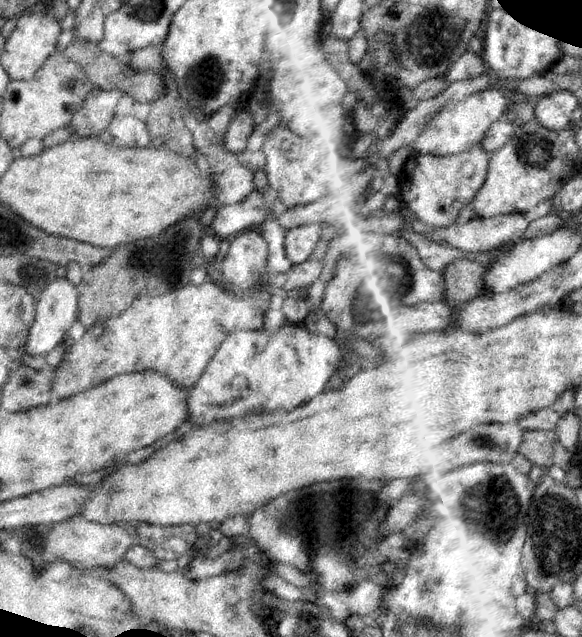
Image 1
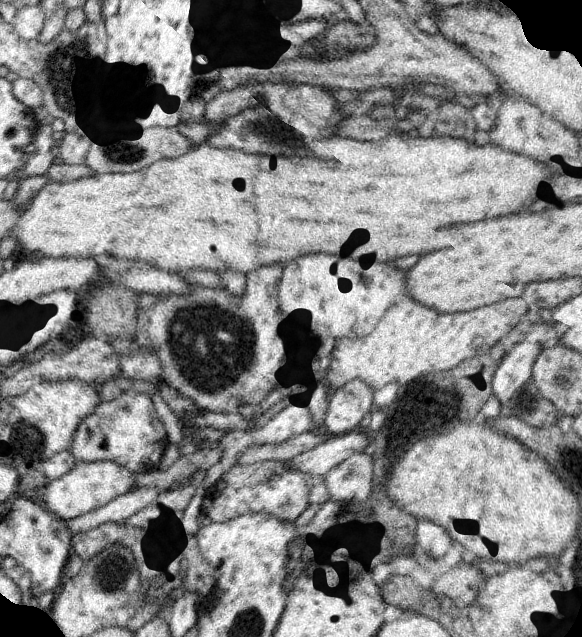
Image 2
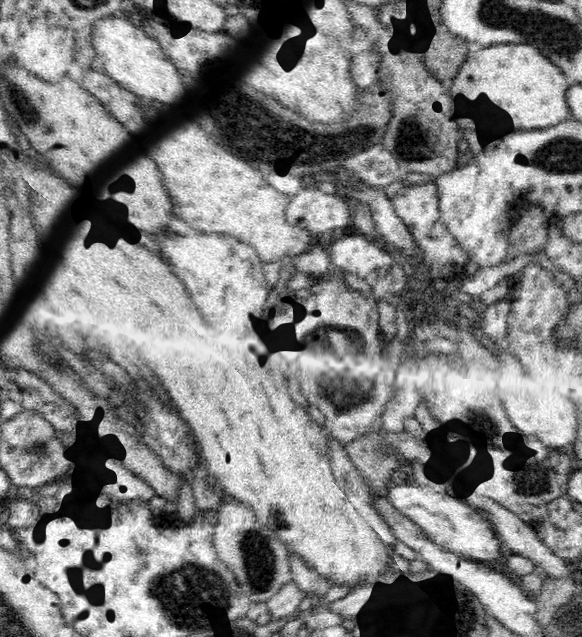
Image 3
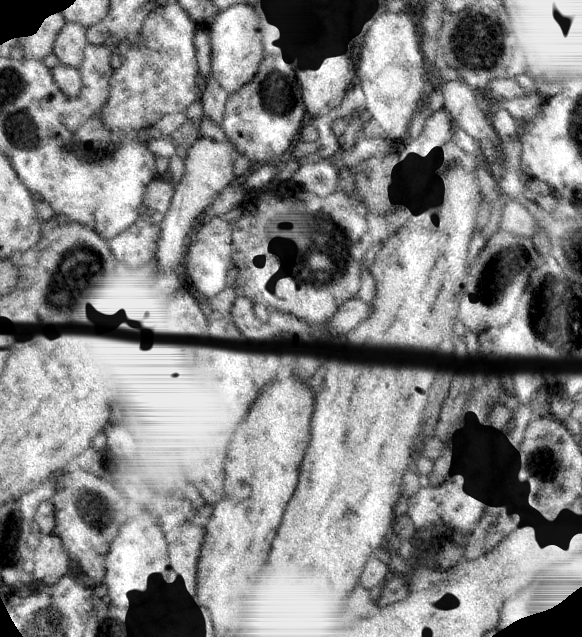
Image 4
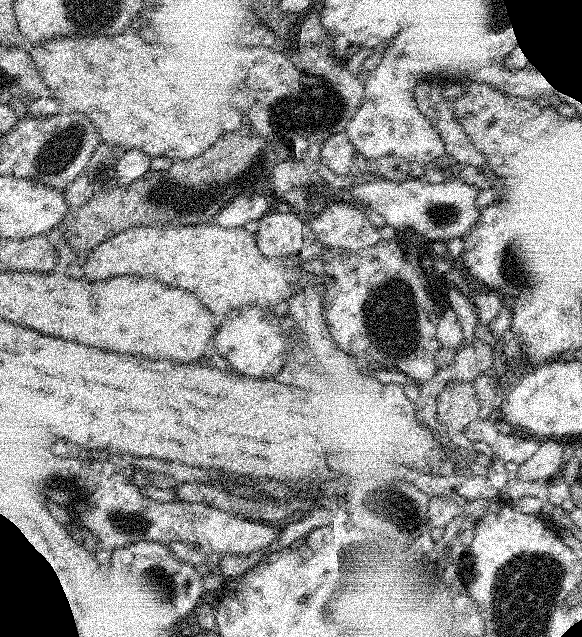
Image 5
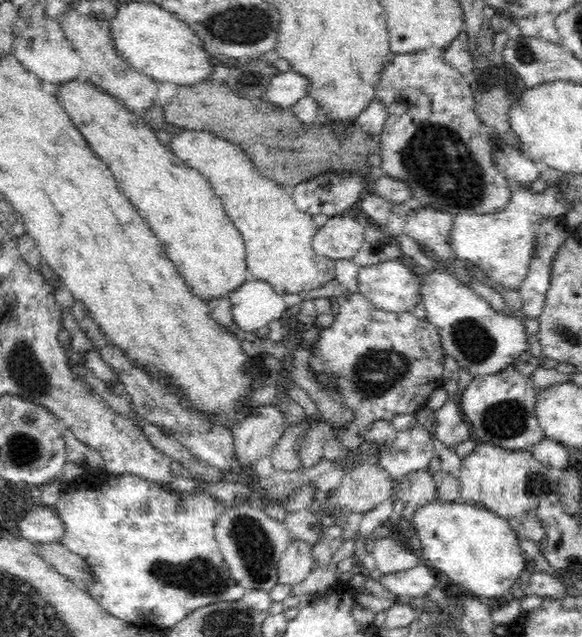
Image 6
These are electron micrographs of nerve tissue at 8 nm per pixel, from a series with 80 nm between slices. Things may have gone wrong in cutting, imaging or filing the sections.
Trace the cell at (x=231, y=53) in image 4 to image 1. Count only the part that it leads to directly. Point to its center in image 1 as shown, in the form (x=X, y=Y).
(x=464, y=123)

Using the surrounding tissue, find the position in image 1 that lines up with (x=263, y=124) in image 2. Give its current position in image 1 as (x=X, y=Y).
(x=350, y=512)

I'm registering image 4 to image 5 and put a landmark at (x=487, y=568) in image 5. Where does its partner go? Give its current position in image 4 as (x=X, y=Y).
(x=576, y=173)

